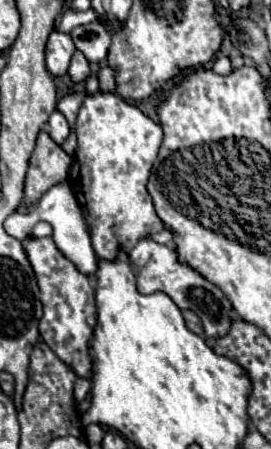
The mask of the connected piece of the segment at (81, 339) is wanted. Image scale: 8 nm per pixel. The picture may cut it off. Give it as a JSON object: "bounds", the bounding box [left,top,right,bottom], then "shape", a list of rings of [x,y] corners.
{"bounds":[23,238,97,376],"shape":[[[27,238],[23,240],[25,254],[33,266],[43,304],[43,318],[39,320],[39,332],[45,344],[69,364],[77,376],[93,376],[93,358],[89,356],[89,340],[97,326],[97,306],[93,304],[93,282],[81,274],[71,260],[67,260],[55,246],[53,238]]]}

